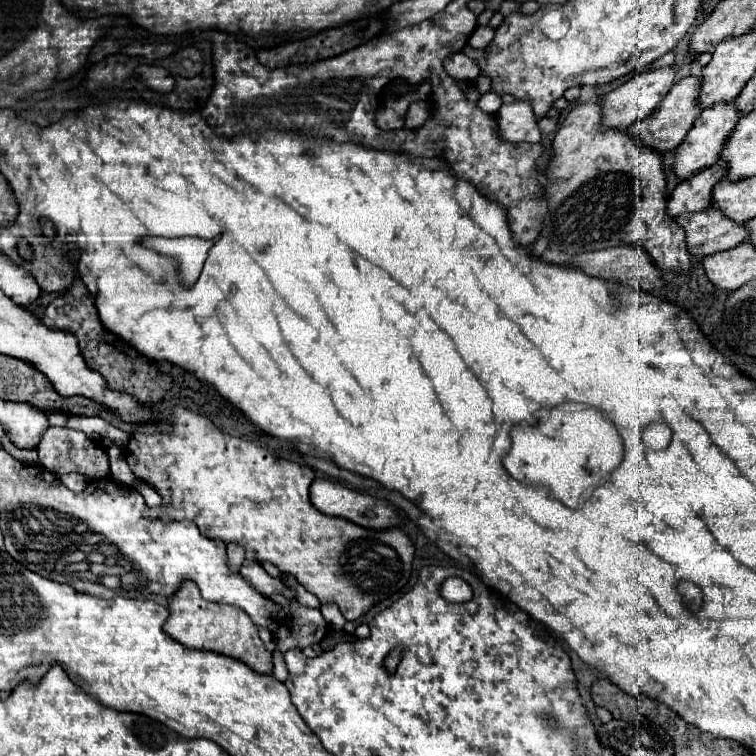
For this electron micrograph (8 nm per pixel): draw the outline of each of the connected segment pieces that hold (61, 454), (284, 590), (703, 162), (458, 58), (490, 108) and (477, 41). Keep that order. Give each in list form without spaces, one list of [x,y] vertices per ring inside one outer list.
[[[49,427],[37,445],[39,461],[41,465],[51,471],[53,475],[65,475],[65,473],[81,473],[89,479],[105,479],[109,477],[109,455],[101,447],[97,447],[91,439],[85,437],[85,433],[67,429],[67,427]]]
[[[251,563],[251,565],[241,567],[241,575],[243,575],[245,579],[249,579],[249,583],[251,583],[261,595],[265,595],[265,597],[279,593],[279,595],[283,595],[283,597],[287,597],[287,599],[295,599],[295,593],[293,593],[281,579],[275,579],[275,577],[267,575],[259,563]]]
[[[731,103],[731,105],[713,105],[711,109],[701,111],[695,125],[687,133],[685,141],[675,149],[675,161],[673,161],[675,175],[679,179],[687,179],[687,177],[711,167],[719,159],[721,147],[727,141],[727,137],[731,135],[731,129],[737,125],[737,121],[739,121],[739,111],[735,109],[735,103]]]
[[[453,53],[453,57],[447,57],[443,67],[455,81],[475,81],[481,73],[479,67],[463,53]]]
[[[491,91],[485,93],[485,95],[481,95],[481,99],[479,99],[479,109],[483,109],[483,113],[495,115],[499,107],[501,107],[501,97],[499,97],[499,95],[495,95],[495,93],[491,93]]]
[[[477,27],[475,31],[473,31],[473,35],[469,37],[469,45],[473,47],[473,49],[485,49],[491,41],[493,41],[493,29],[491,27]]]

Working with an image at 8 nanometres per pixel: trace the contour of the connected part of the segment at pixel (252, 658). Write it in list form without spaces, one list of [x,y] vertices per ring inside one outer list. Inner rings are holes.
[[[183,581],[181,589],[175,591],[175,595],[169,597],[169,619],[163,625],[163,631],[179,641],[185,647],[203,649],[203,651],[217,651],[227,657],[239,659],[245,665],[249,665],[257,673],[271,673],[271,653],[263,647],[263,641],[259,639],[259,629],[251,621],[251,617],[235,607],[235,605],[219,605],[209,603],[201,597],[197,585],[193,581]]]

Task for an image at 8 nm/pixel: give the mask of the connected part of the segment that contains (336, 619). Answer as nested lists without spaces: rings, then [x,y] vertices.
[[[335,603],[321,605],[319,611],[323,613],[323,617],[325,617],[325,621],[327,621],[329,625],[333,625],[335,629],[343,629],[343,625],[345,625],[345,617],[341,615],[341,611],[339,611],[339,607],[337,607]]]

